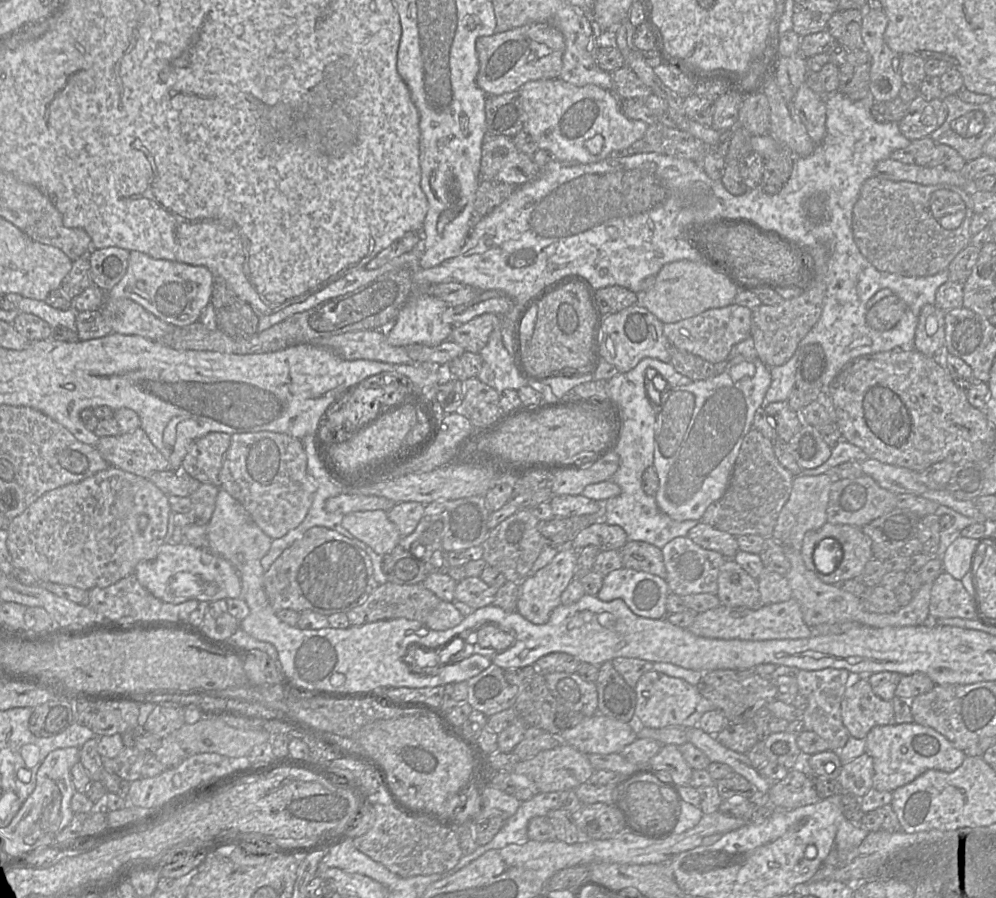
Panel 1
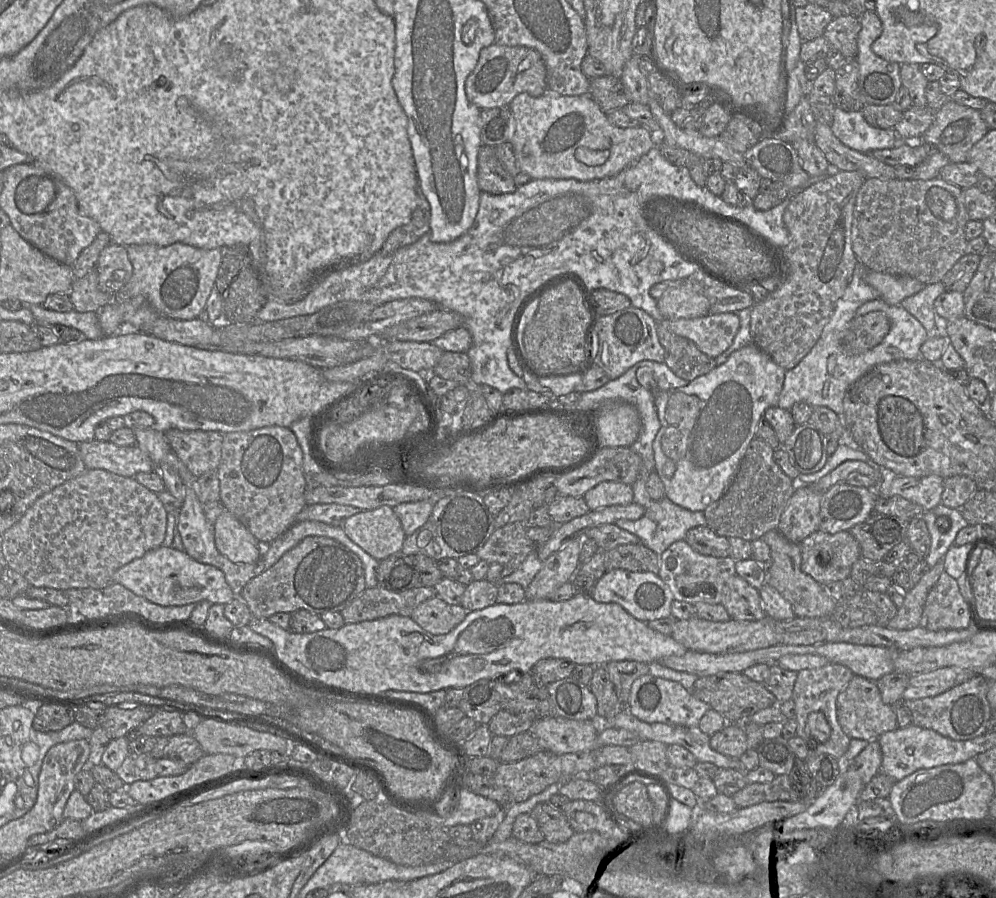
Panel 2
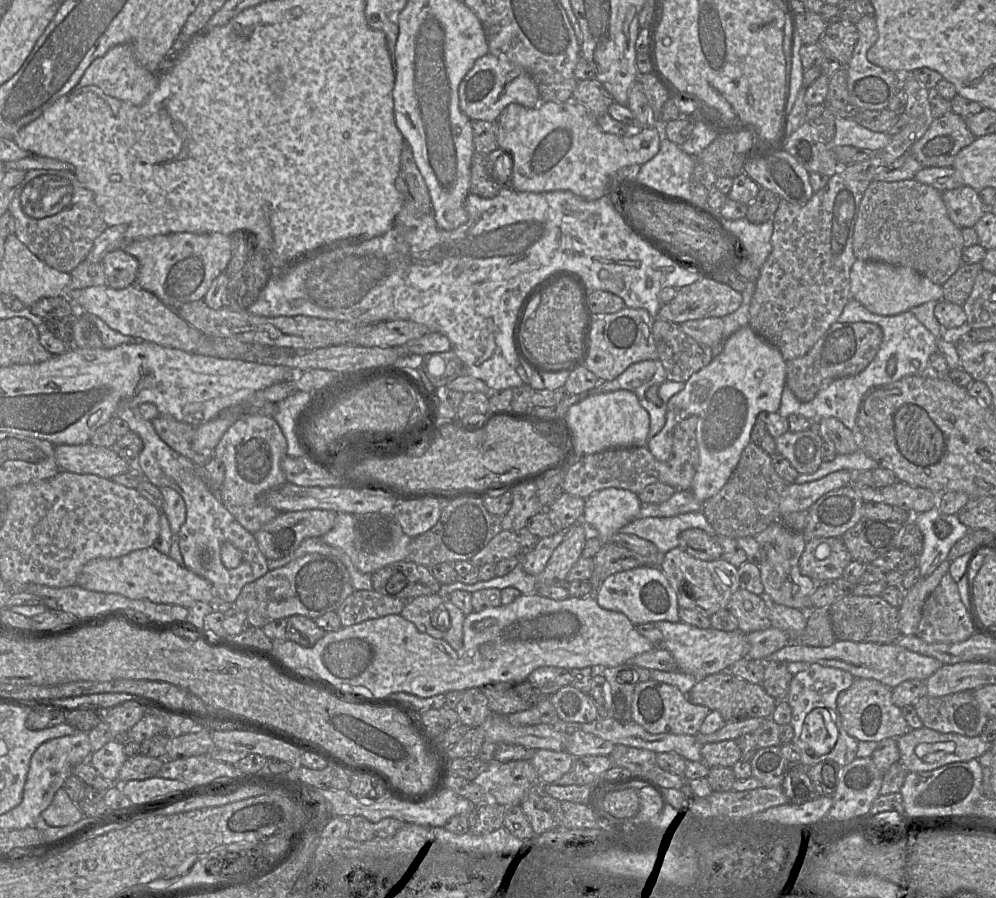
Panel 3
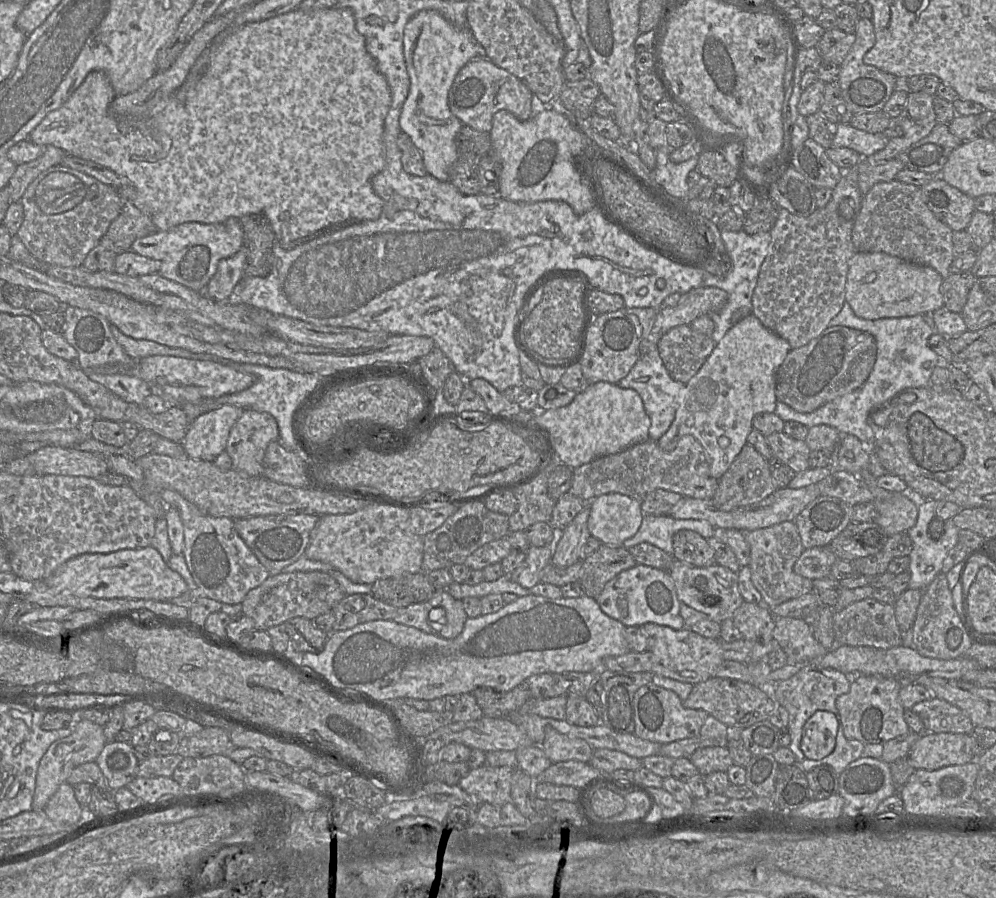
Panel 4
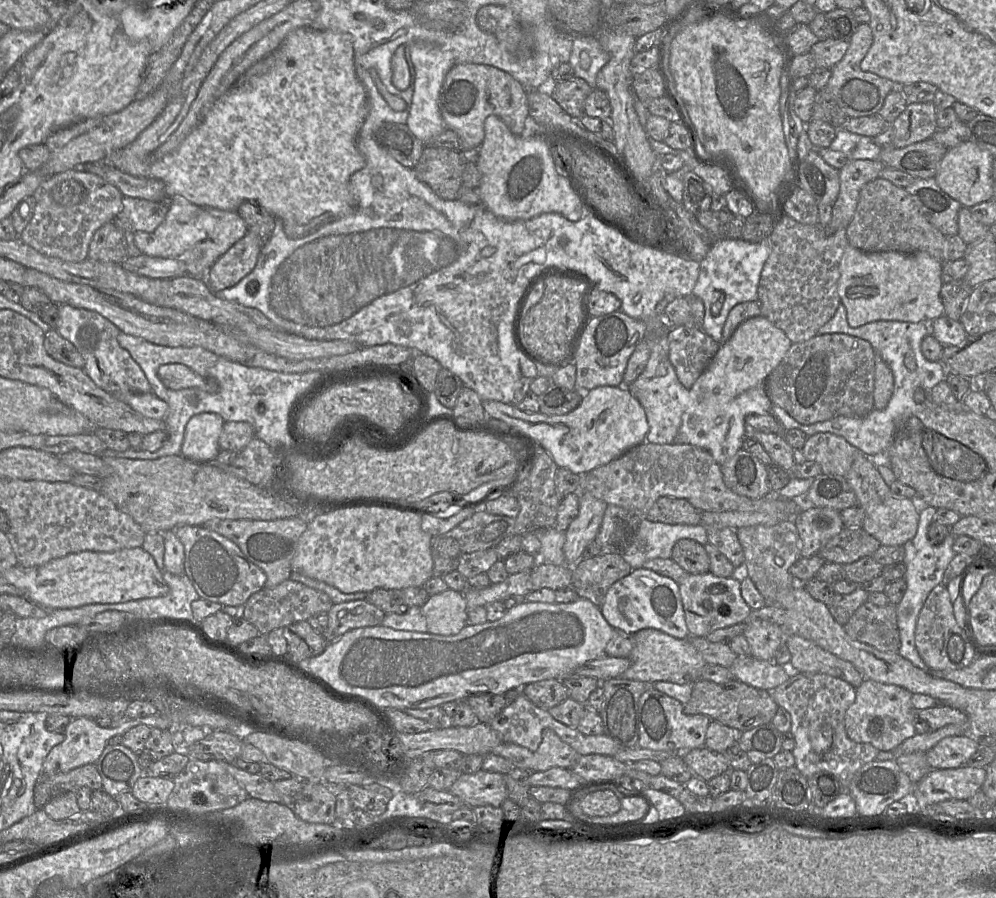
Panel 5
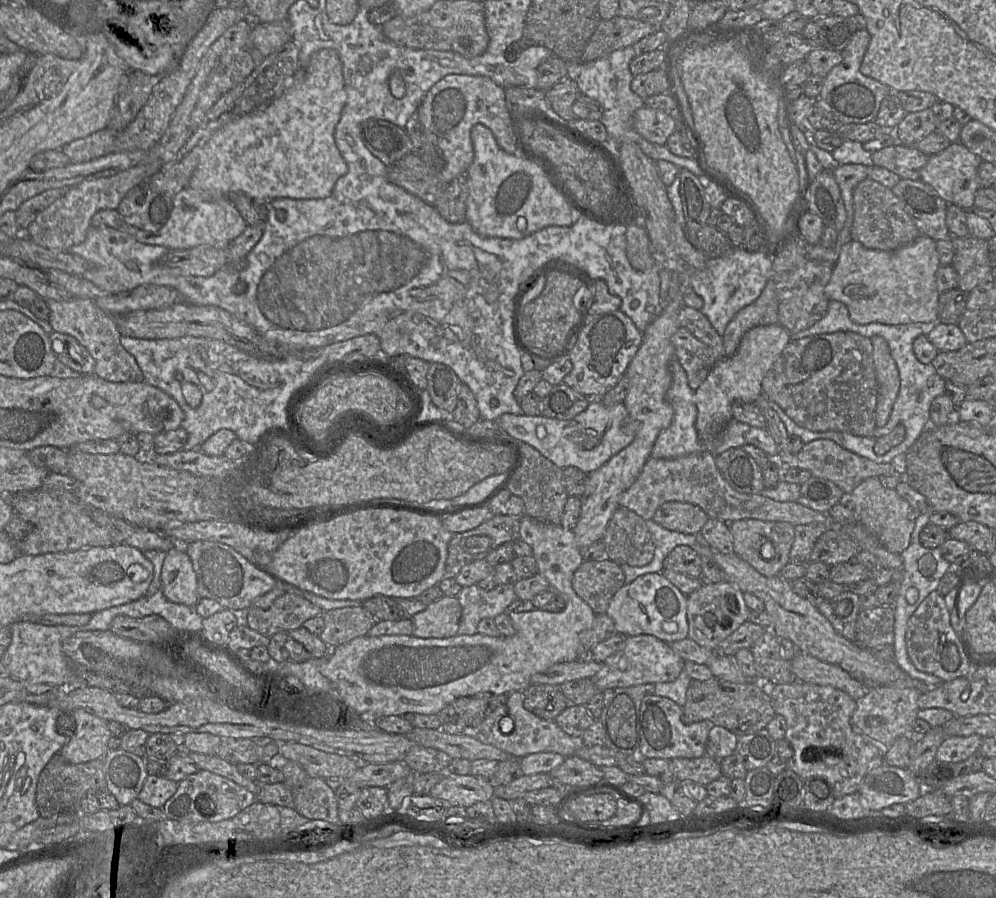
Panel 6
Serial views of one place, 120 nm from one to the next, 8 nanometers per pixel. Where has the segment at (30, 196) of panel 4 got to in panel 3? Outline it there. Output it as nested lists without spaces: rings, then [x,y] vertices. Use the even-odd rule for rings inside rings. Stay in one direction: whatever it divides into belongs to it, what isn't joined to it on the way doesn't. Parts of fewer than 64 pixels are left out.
[[[31,169],[17,187],[8,211],[15,220],[15,235],[41,261],[59,272],[71,273],[86,260],[96,238],[108,227],[92,191],[83,187],[73,172],[59,169]]]

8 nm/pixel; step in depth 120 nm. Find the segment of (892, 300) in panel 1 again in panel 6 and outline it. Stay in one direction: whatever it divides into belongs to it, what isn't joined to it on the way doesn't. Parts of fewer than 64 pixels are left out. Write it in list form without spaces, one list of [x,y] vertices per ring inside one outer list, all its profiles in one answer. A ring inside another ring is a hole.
[[[838,331],[791,340],[765,374],[762,380],[762,395],[778,404],[790,419],[807,430],[872,436],[876,428],[878,385],[871,339],[854,332]]]

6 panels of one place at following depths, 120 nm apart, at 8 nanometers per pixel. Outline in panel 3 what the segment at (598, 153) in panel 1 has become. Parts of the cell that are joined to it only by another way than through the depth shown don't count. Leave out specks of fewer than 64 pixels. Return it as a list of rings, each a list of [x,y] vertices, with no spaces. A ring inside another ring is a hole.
[[[572,100],[564,103],[540,102],[531,109],[512,103],[502,111],[497,123],[498,146],[513,158],[512,189],[536,193],[566,190],[586,200],[603,197],[607,182],[620,169],[634,164],[643,165],[651,160],[659,152],[662,139],[661,127],[651,122],[644,128],[633,129],[623,137],[606,133],[583,105]]]

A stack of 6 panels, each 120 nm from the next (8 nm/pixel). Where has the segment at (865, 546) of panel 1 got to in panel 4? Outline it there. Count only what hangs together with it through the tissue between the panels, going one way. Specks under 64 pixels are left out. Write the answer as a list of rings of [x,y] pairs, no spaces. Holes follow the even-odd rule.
[[[829,546],[804,549],[794,564],[794,571],[808,581],[829,577],[831,567],[837,559]]]

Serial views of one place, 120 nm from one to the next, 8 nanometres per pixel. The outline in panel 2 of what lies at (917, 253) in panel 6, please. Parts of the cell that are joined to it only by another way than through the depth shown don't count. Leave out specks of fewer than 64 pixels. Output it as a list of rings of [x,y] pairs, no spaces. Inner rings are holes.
[[[867,269],[863,275],[866,284],[874,288],[888,305],[900,305],[901,302],[922,290],[925,283],[908,276],[892,275]]]

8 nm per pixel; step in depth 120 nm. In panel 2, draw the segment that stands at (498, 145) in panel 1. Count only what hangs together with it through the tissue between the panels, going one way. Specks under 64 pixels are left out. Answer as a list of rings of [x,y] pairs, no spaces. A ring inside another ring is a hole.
[[[482,145],[478,153],[477,180],[481,191],[494,195],[514,192],[518,185],[497,158],[495,147]]]

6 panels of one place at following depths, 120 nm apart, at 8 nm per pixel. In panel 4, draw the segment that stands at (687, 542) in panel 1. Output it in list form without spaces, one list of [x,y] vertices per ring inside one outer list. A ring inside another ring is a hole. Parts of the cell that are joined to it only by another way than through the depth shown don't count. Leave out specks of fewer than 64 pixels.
[[[675,559],[669,574],[675,584],[680,602],[680,615],[685,621],[685,627],[690,627],[703,619],[720,623],[732,618],[734,612],[744,602],[738,590],[738,574],[716,563],[708,567],[695,567]]]

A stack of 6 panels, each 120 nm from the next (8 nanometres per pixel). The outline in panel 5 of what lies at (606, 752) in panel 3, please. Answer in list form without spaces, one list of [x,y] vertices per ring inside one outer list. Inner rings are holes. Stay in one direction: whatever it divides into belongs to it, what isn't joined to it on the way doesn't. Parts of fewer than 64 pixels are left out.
[[[551,729],[543,730],[542,741],[533,753],[531,772],[546,771],[554,767],[571,769],[579,756],[585,756],[579,755]]]

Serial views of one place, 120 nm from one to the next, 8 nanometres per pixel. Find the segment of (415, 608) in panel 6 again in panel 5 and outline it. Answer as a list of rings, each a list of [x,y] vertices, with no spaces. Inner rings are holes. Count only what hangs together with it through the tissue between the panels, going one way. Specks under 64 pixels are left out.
[[[423,587],[377,588],[368,593],[366,600],[386,614],[403,614],[413,606],[422,607],[429,597],[430,595]]]

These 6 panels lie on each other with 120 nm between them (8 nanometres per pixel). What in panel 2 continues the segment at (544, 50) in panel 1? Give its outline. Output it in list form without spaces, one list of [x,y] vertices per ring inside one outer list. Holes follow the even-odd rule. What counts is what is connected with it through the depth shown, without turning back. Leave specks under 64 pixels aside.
[[[494,43],[480,51],[478,63],[466,79],[465,90],[468,100],[481,110],[509,106],[521,93],[532,97],[542,96],[548,91],[545,63],[533,49]]]

